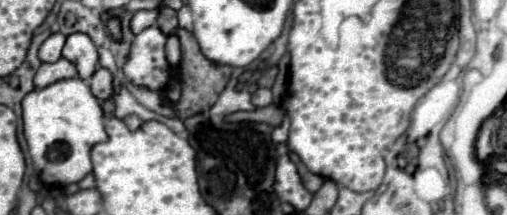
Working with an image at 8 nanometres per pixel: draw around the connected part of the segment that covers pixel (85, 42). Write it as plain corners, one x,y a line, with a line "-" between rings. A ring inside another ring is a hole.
72,33
66,37
66,45
62,49
62,57
72,61
78,69
78,77
88,81
98,67
96,45
84,33

